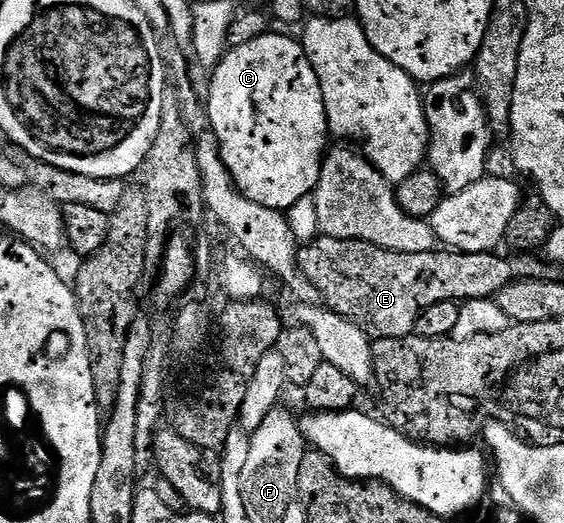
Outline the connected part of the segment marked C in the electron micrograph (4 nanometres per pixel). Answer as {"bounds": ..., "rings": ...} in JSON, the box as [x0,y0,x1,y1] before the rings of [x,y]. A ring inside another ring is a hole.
{"bounds":[204,35,328,212],"rings":[[[274,35],[261,36],[227,51],[209,73],[210,97],[205,97],[204,107],[209,127],[218,139],[224,166],[230,171],[238,191],[252,202],[260,202],[260,206],[286,212],[318,187],[322,162],[328,152],[328,125],[324,94],[301,43],[295,37],[293,40],[290,36]]]}

